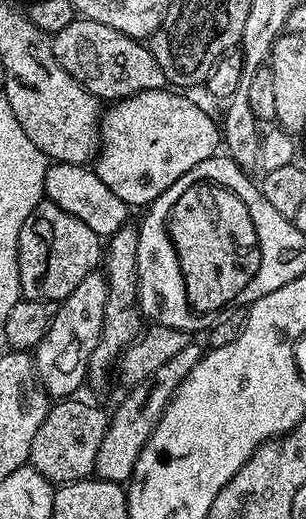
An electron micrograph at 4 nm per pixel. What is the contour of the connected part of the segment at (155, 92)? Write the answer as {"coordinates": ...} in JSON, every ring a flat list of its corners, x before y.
{"coordinates":[[168,88,152,89,114,101,106,110,95,172,129,207,152,205,167,187,187,175,191,167,203,163,203,159,218,156,222,148,218,122,213,122,191,98,181,93,184,92]]}

